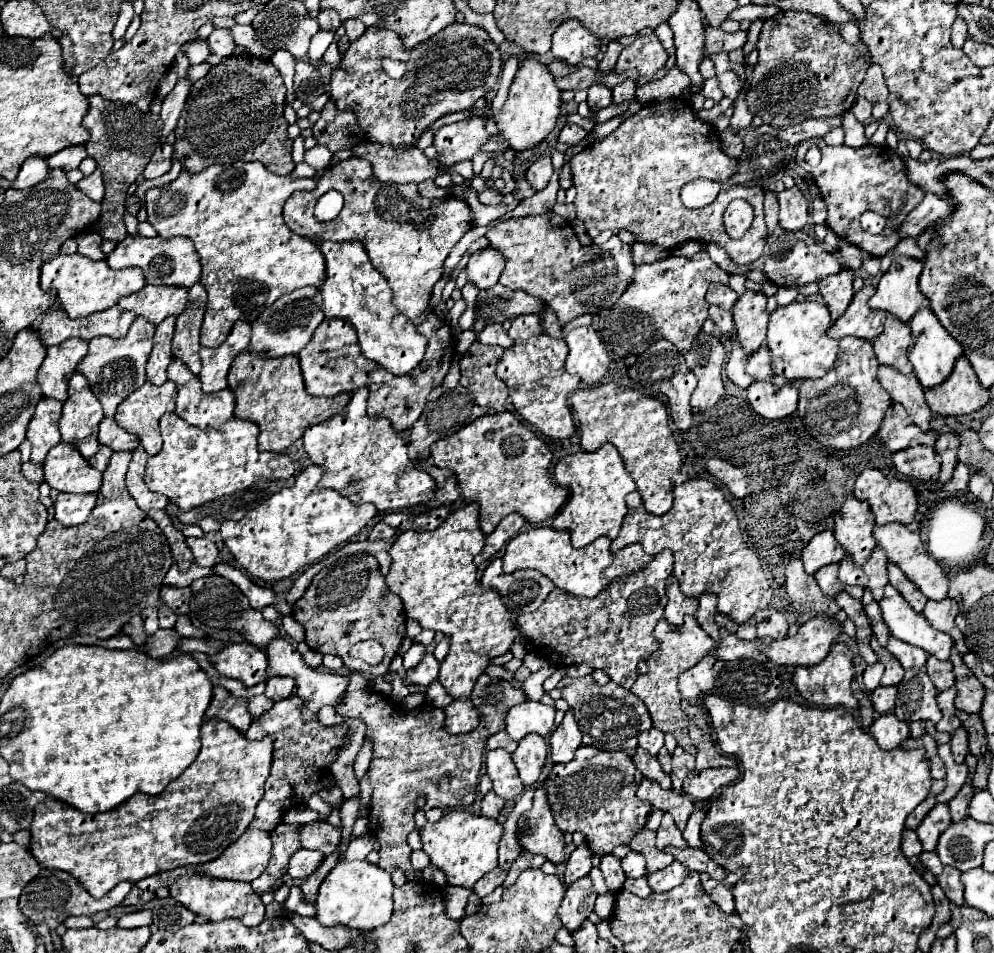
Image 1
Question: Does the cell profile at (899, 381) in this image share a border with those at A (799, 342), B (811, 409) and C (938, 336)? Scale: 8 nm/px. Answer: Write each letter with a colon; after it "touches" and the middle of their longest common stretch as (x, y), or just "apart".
A: apart
B: touches (881, 384)
C: touches (918, 380)

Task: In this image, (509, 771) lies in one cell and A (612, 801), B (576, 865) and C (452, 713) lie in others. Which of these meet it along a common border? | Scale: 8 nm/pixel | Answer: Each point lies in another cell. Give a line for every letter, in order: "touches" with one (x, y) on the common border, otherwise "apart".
A: apart
B: apart
C: apart

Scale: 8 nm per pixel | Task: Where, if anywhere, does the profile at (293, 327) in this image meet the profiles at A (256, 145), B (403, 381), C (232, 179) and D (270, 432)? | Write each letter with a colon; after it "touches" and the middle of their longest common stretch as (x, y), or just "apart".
A: apart
B: touches (311, 337)
C: touches (283, 295)
D: touches (271, 356)

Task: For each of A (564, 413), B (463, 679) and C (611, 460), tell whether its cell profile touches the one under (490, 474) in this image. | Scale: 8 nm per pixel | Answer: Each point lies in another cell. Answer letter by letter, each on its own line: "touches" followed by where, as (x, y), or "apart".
A: touches (526, 422)
B: touches (478, 516)
C: touches (565, 488)

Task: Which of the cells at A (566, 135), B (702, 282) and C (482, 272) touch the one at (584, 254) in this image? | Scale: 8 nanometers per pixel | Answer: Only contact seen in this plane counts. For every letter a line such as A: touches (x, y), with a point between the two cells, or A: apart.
A: apart
B: touches (620, 294)
C: touches (503, 256)

